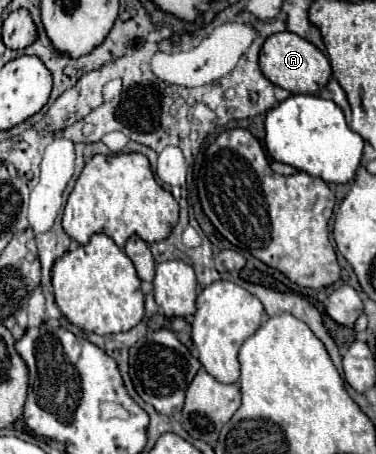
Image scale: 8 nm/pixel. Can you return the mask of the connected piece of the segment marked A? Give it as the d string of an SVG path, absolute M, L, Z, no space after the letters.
M290 31L274 33L264 41L260 49L260 69L264 77L270 79L274 85L290 93L310 93L310 95L316 95L328 83L332 73L326 55L318 47L314 47L312 43Z

